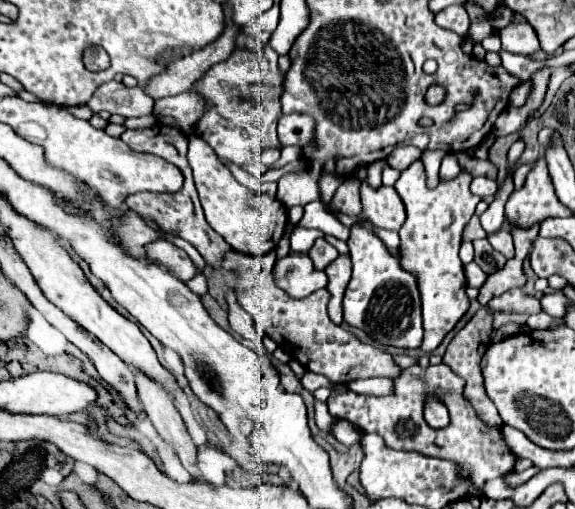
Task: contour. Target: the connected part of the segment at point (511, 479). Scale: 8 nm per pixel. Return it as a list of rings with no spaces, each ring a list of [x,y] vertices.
[[[530,467],[524,470],[524,472],[516,472],[516,473],[507,474],[504,476],[504,480],[511,487],[517,487],[518,485],[522,485],[522,483],[525,483],[526,481],[528,481],[539,471],[540,471],[539,468]]]

